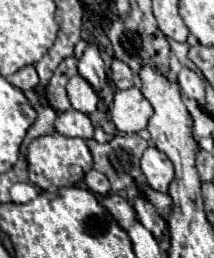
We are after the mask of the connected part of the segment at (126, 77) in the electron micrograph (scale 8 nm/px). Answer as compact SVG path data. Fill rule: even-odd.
M114 59L110 65L112 71L112 81L118 89L128 89L134 87L134 71L120 59Z

